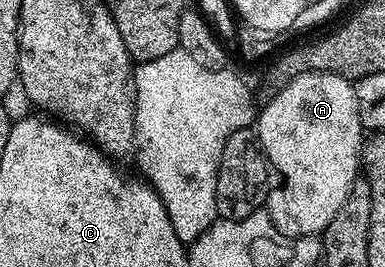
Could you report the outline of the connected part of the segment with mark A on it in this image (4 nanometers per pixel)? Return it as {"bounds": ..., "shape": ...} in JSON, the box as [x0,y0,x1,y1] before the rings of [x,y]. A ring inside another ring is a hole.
{"bounds":[257,73,365,237],"shape":[[[302,73],[297,75],[288,83],[285,88],[279,90],[274,97],[266,102],[267,106],[260,108],[257,113],[257,132],[259,141],[263,144],[263,151],[267,154],[267,160],[277,172],[283,176],[283,186],[280,189],[272,188],[265,198],[266,212],[271,214],[271,221],[275,225],[277,231],[281,231],[287,237],[313,237],[322,234],[323,230],[329,227],[333,215],[337,215],[337,211],[341,211],[341,207],[346,201],[351,200],[355,185],[355,176],[361,173],[361,150],[365,140],[365,130],[361,123],[361,115],[357,107],[357,95],[355,94],[355,86],[348,78],[341,75],[333,75],[332,73]]]}

